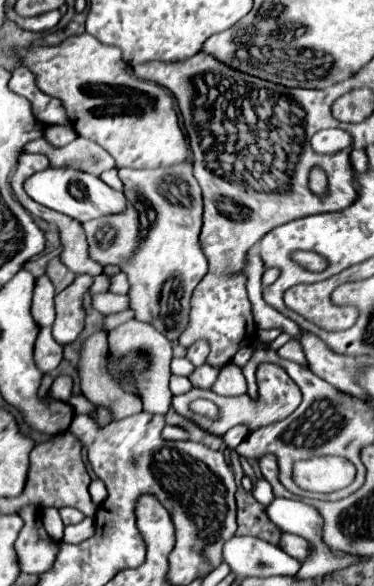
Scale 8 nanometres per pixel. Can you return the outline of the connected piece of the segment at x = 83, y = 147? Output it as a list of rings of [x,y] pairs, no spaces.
[[[78,138],[62,148],[54,148],[44,140],[36,140],[34,148],[28,148],[28,152],[42,152],[48,156],[50,164],[80,168],[82,172],[90,172],[90,174],[100,174],[116,166],[112,156],[104,148],[84,138]]]

